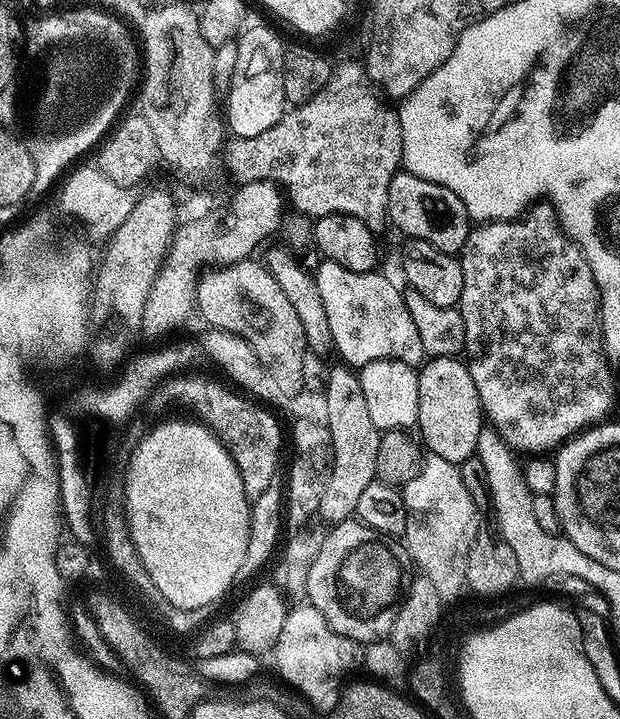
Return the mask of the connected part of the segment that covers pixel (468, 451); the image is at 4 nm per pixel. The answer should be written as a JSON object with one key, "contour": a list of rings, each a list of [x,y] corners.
{"contour":[[[433,356],[425,359],[418,372],[418,418],[416,419],[416,428],[424,435],[423,447],[425,449],[428,447],[427,451],[431,455],[459,466],[466,458],[474,455],[478,434],[485,424],[486,415],[478,398],[478,386],[474,386],[474,378],[470,378],[467,363],[455,356]]]}

